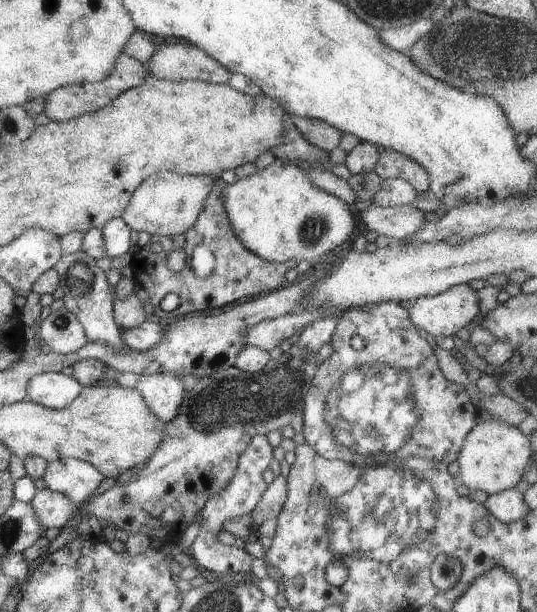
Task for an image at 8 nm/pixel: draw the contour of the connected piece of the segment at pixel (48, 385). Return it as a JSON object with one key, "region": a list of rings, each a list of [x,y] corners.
{"region":[[[63,372],[35,375],[27,385],[27,401],[51,409],[63,409],[84,388],[75,378]]]}

